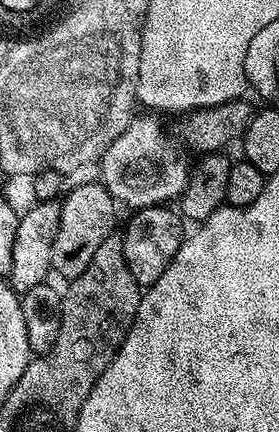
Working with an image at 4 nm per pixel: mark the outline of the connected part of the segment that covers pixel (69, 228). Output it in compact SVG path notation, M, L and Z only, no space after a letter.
M101 182L95 184L77 184L64 193L60 201L59 230L55 234L55 242L51 246L52 271L65 276L66 281L75 279L87 266L91 266L91 258L99 245L109 236L114 235L113 223L117 220L118 205L111 193Z

